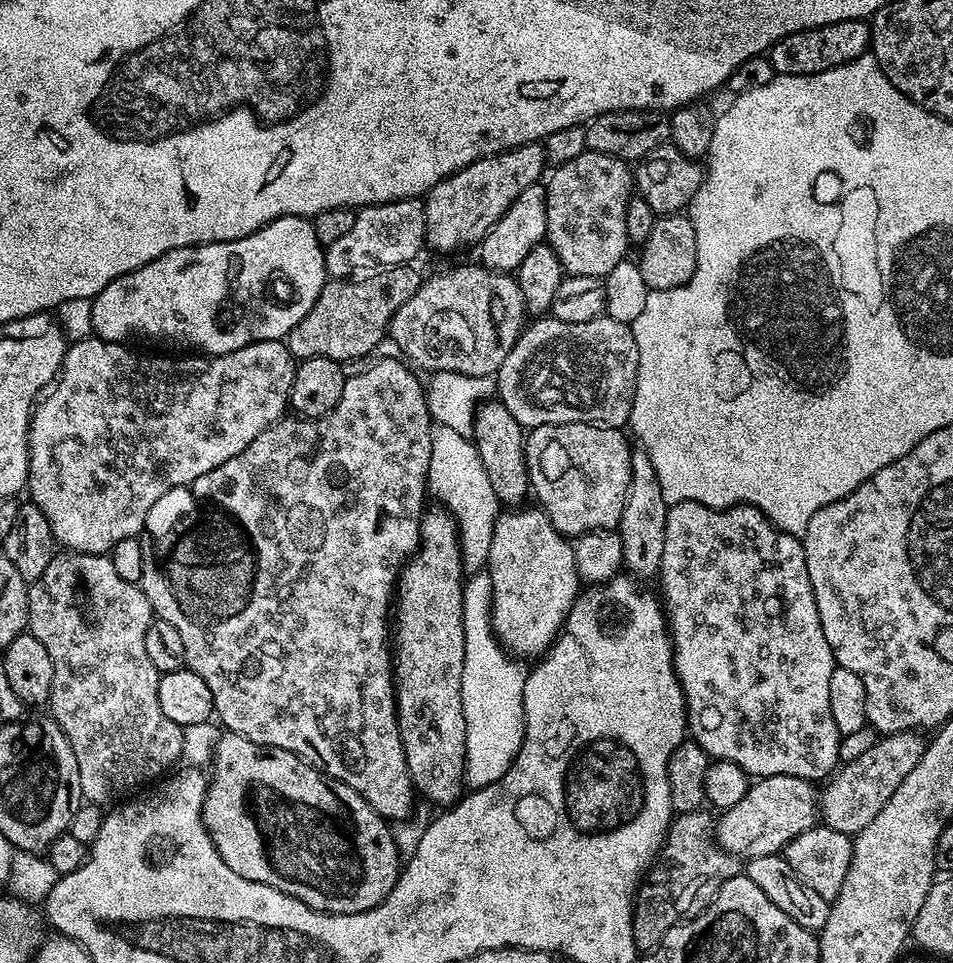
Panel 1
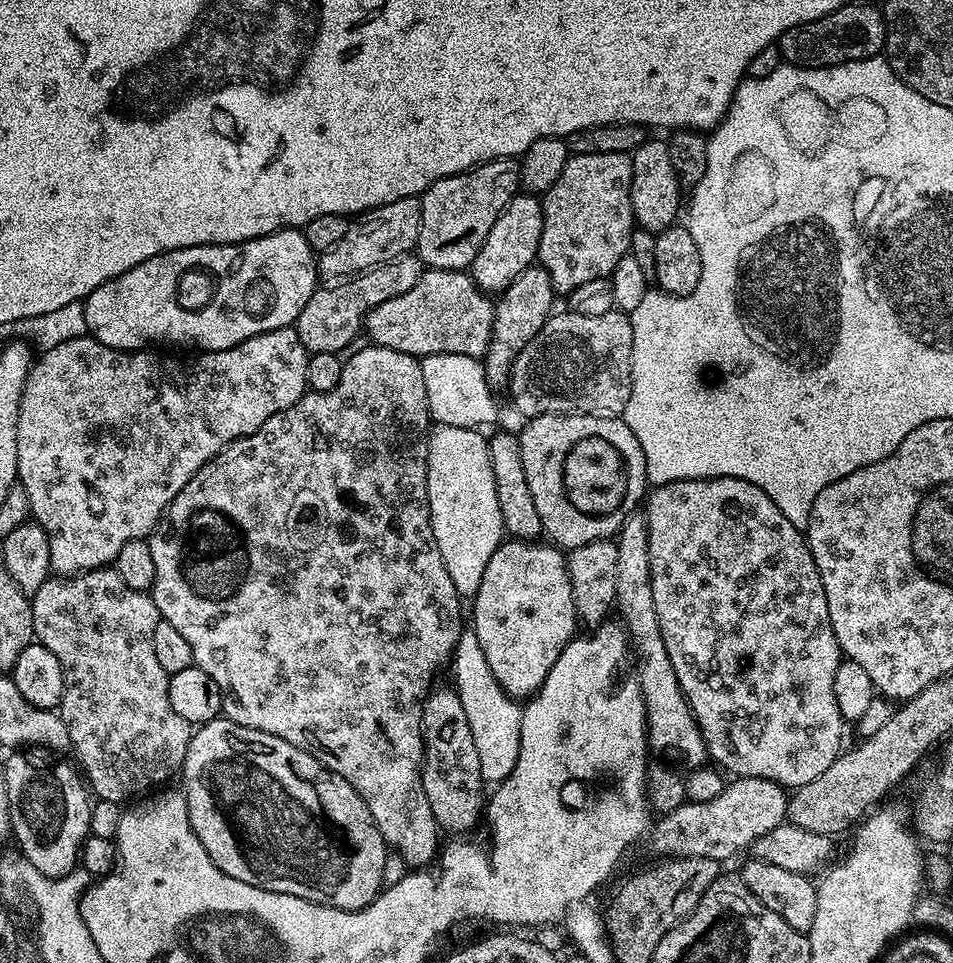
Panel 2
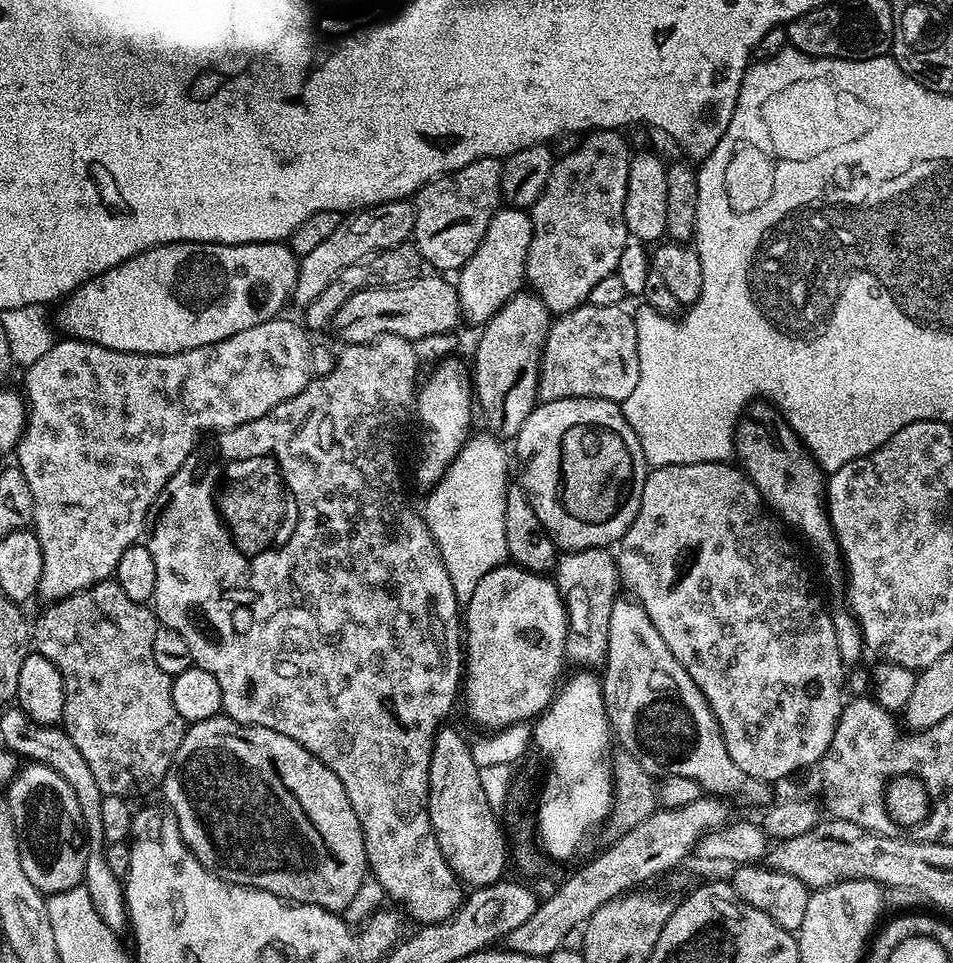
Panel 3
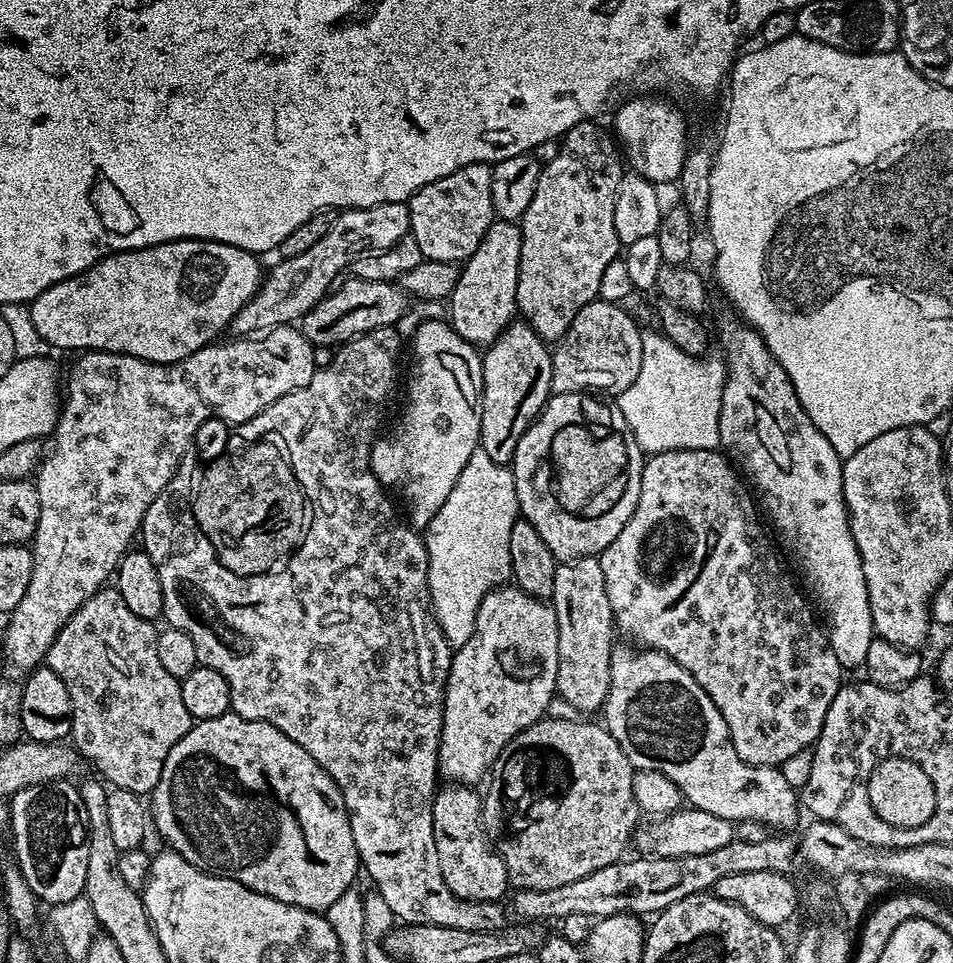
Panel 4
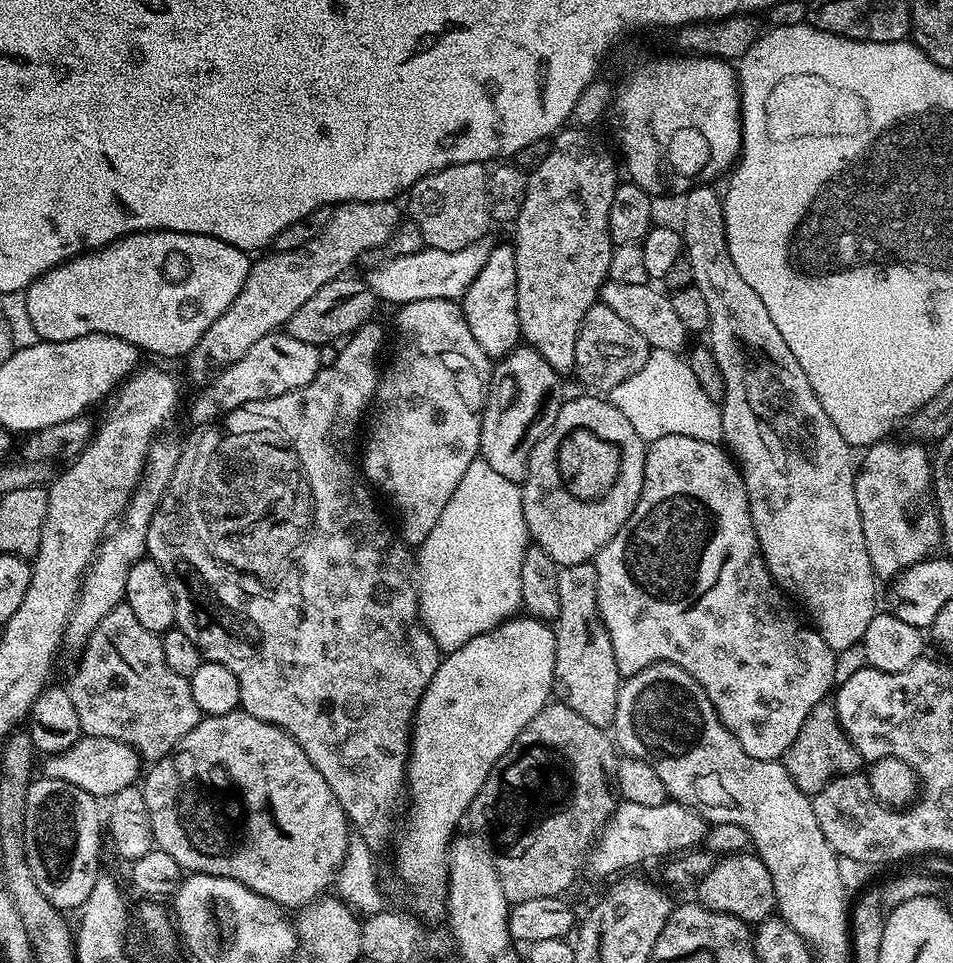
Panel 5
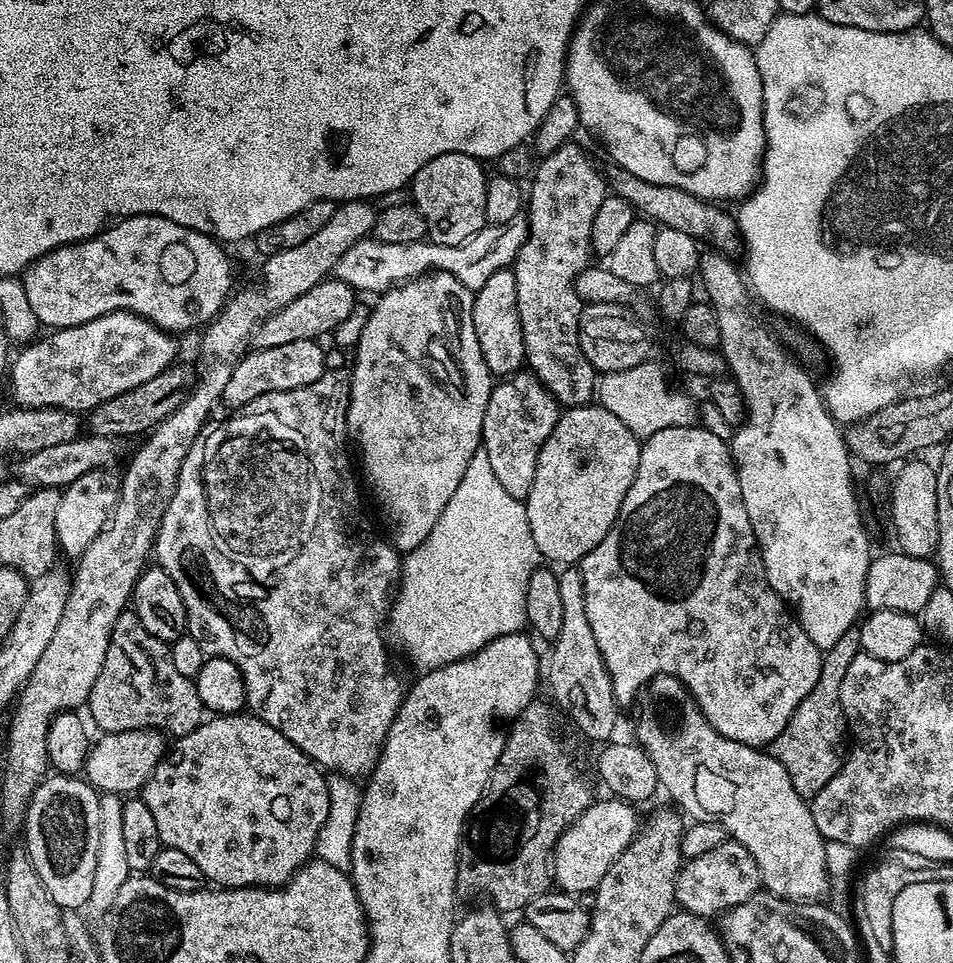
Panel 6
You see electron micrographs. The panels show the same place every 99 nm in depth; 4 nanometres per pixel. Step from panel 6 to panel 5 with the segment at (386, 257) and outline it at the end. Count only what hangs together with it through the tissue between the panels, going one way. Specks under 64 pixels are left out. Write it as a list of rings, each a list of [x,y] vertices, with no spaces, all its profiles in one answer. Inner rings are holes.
[[[485,238],[462,246],[462,250],[438,250],[425,246],[414,254],[402,254],[402,258],[381,260],[376,269],[366,276],[370,290],[381,301],[395,306],[418,302],[426,298],[442,298],[459,301],[464,292],[478,278],[478,270],[486,266],[486,258],[492,253],[494,244]]]

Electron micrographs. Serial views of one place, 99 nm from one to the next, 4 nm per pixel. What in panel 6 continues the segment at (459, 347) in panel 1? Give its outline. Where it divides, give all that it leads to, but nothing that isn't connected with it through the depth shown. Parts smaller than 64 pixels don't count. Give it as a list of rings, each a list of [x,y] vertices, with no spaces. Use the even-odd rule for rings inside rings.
[[[325,278],[317,282],[313,288],[306,290],[294,302],[282,306],[270,318],[263,320],[252,332],[250,341],[252,348],[269,348],[270,346],[286,346],[286,342],[302,342],[303,340],[319,341],[320,336],[335,330],[339,324],[344,324],[352,316],[356,308],[358,293],[346,281],[335,278]]]

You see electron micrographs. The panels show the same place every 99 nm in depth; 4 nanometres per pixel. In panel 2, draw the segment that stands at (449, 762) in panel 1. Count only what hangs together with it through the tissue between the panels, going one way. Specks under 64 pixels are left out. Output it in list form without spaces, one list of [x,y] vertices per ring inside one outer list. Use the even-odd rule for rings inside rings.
[[[433,687],[424,699],[424,713],[420,723],[424,739],[424,764],[420,768],[422,774],[422,790],[426,790],[426,802],[430,802],[430,810],[434,810],[434,818],[441,829],[448,834],[468,834],[472,823],[481,819],[486,808],[486,781],[482,778],[482,766],[478,763],[478,746],[474,746],[474,734],[470,734],[470,722],[466,718],[466,710],[458,698],[455,687]]]

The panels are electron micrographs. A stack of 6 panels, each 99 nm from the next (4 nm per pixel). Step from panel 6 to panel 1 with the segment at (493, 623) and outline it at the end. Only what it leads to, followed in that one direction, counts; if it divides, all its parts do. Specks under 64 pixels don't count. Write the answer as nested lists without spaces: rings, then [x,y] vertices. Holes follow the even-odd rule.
[[[433,423],[430,434],[430,470],[428,471],[428,492],[437,505],[448,509],[448,513],[456,520],[456,528],[460,531],[460,553],[464,563],[464,571],[475,574],[487,565],[490,554],[490,542],[494,538],[496,518],[502,511],[500,499],[490,486],[490,478],[482,467],[482,458],[478,458],[478,450],[471,439],[463,437],[449,426]]]

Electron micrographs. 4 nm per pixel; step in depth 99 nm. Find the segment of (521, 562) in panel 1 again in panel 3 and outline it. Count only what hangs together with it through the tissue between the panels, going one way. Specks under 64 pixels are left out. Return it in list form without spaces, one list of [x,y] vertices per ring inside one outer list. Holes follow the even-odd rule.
[[[511,562],[499,564],[494,570],[490,570],[484,575],[482,582],[478,582],[478,586],[474,586],[474,594],[470,594],[462,612],[462,632],[466,637],[466,675],[462,680],[462,700],[463,703],[464,700],[468,703],[468,712],[472,715],[474,723],[481,724],[484,730],[509,728],[512,724],[523,724],[531,721],[551,704],[553,696],[558,691],[558,681],[561,679],[560,667],[566,664],[564,651],[568,637],[568,612],[564,609],[564,599],[556,588],[555,579],[538,572],[528,572],[525,568],[519,568],[518,565]]]

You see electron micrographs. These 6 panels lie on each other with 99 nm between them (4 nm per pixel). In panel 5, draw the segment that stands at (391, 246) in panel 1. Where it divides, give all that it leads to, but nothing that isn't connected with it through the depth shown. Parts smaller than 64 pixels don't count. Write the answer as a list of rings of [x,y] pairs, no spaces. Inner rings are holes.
[[[354,200],[341,204],[306,246],[289,252],[273,251],[265,260],[257,264],[255,261],[248,269],[242,290],[238,290],[238,298],[230,302],[226,314],[198,338],[188,353],[189,374],[199,382],[207,382],[223,368],[238,362],[258,338],[266,338],[269,332],[283,329],[294,310],[303,306],[313,294],[318,294],[326,282],[345,275],[363,252],[371,253],[389,240],[402,222],[398,205],[396,200]]]

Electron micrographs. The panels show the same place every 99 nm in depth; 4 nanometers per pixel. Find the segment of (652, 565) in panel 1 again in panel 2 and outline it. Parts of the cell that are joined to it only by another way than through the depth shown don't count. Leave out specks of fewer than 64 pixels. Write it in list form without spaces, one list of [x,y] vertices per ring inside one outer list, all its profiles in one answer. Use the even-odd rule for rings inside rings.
[[[647,515],[628,516],[614,543],[618,550],[618,586],[614,608],[624,615],[622,623],[625,629],[630,630],[631,639],[634,641],[634,652],[636,648],[637,654],[644,659],[640,664],[638,683],[640,693],[644,695],[647,747],[655,755],[657,752],[660,755],[657,757],[665,761],[675,762],[677,765],[685,764],[685,769],[701,767],[709,759],[708,748],[700,733],[700,722],[693,714],[692,707],[688,705],[684,691],[680,689],[680,683],[674,674],[674,666],[670,666],[670,658],[666,654],[666,646],[658,626],[658,614],[654,610]]]

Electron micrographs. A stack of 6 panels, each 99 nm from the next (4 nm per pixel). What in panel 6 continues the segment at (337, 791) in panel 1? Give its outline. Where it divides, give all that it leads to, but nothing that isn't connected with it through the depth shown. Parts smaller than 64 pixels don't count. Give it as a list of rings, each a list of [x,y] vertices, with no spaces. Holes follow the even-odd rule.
[[[216,714],[173,744],[142,789],[163,847],[182,850],[182,854],[194,858],[205,881],[221,888],[278,888],[308,863],[318,830],[328,817],[328,781],[290,738],[251,714]]]

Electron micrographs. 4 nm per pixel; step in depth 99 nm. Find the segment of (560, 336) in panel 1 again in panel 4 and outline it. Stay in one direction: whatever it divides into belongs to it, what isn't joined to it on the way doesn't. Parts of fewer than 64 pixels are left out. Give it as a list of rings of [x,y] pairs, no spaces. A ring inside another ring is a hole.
[[[597,298],[578,310],[578,318],[570,322],[570,330],[566,330],[551,353],[553,393],[595,390],[600,394],[619,394],[640,379],[642,328],[632,321],[624,306]]]

